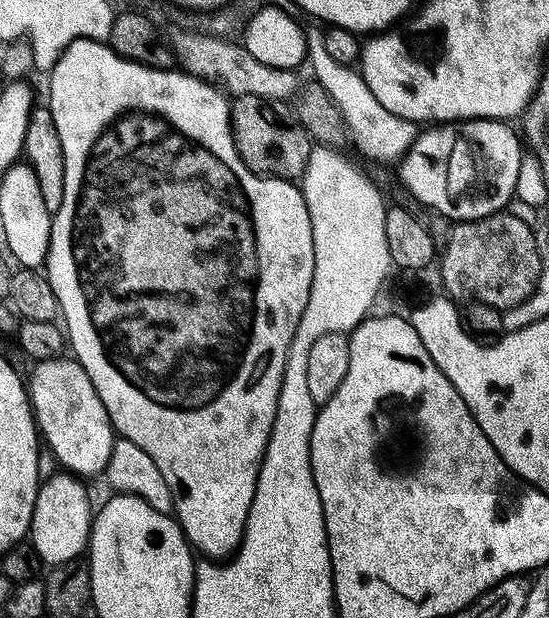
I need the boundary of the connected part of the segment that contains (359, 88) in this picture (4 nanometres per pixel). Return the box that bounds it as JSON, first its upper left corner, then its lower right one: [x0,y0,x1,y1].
[305,27,418,161]

